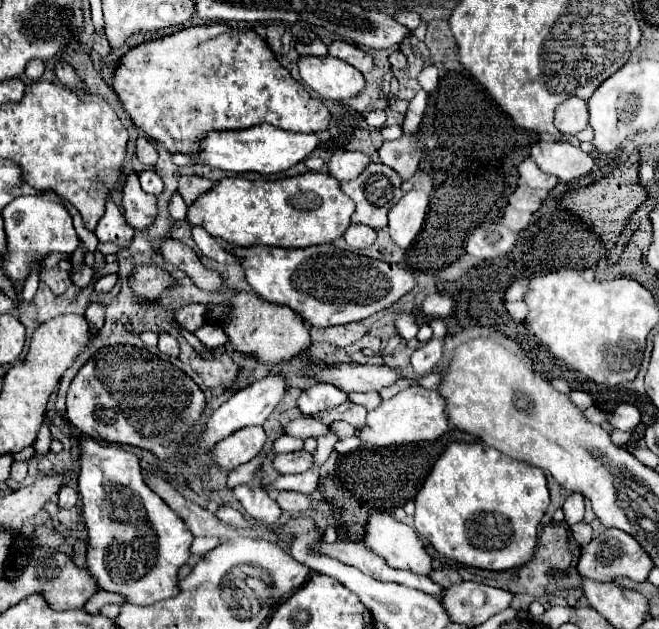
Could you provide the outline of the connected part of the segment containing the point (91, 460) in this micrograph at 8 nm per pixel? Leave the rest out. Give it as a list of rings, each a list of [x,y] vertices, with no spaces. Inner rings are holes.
[[[81,439],[81,473],[79,473],[79,493],[81,493],[81,501],[83,501],[83,521],[85,521],[85,527],[89,531],[89,541],[87,541],[87,571],[89,575],[95,579],[97,587],[101,591],[109,591],[109,593],[119,593],[123,595],[123,599],[127,603],[133,603],[133,605],[149,605],[149,603],[157,603],[157,601],[163,601],[163,599],[169,599],[169,597],[175,597],[179,595],[179,569],[189,561],[189,555],[191,555],[191,543],[193,543],[193,535],[191,531],[187,529],[185,521],[181,519],[181,515],[177,515],[157,493],[153,493],[143,477],[141,477],[141,467],[139,467],[139,457],[135,453],[131,453],[129,449],[123,449],[121,445],[115,445],[115,443],[107,443],[107,445],[101,445],[93,439]]]

